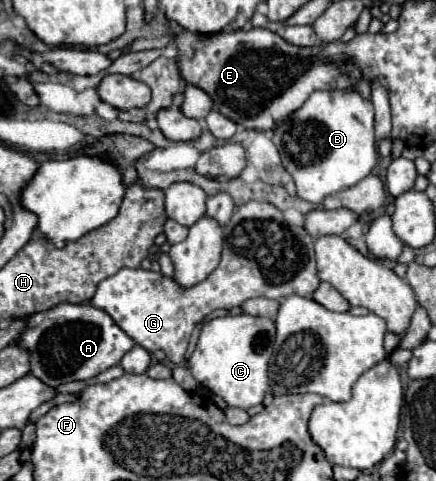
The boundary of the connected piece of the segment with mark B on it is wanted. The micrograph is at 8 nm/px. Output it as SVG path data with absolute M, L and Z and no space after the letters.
M356 89L314 91L288 123L276 127L272 141L296 183L298 197L320 205L324 197L362 181L376 165L374 107Z

